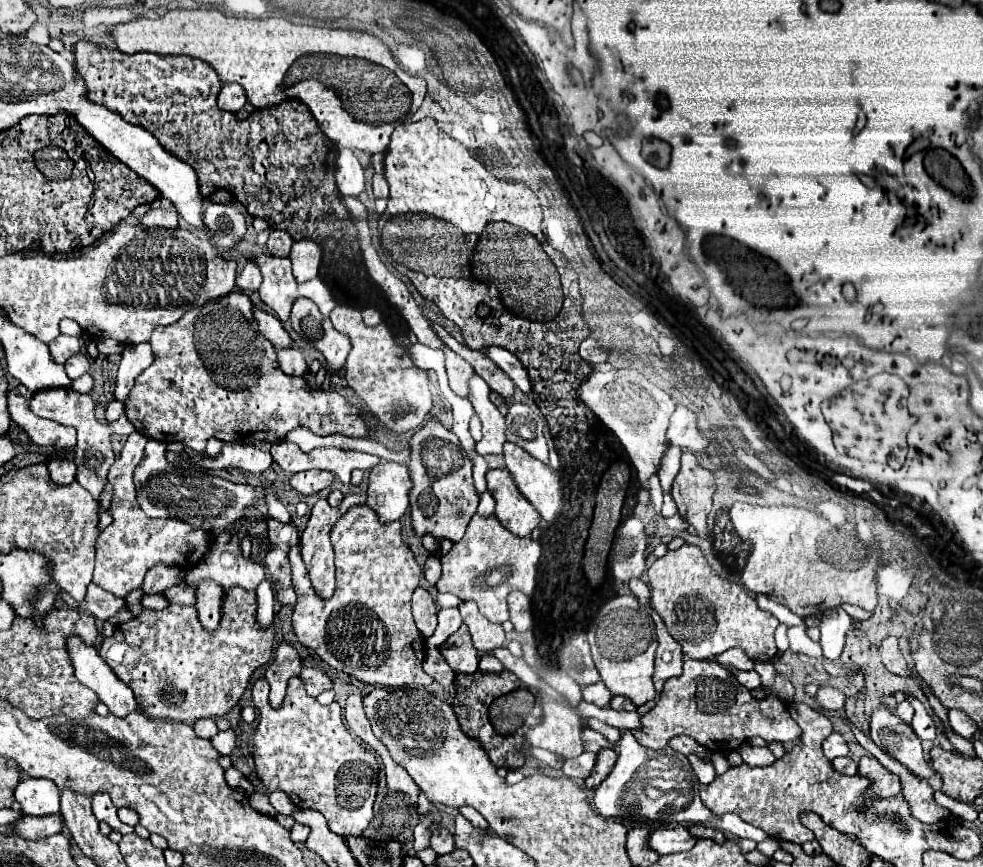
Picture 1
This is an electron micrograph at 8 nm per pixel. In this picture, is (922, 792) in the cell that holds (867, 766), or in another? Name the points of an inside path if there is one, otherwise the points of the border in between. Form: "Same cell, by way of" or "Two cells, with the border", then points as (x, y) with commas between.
Two cells, with the border (870, 755), (874, 756), (886, 769), (888, 769), (888, 771), (891, 771), (892, 773), (898, 775), (902, 786), (901, 794)

